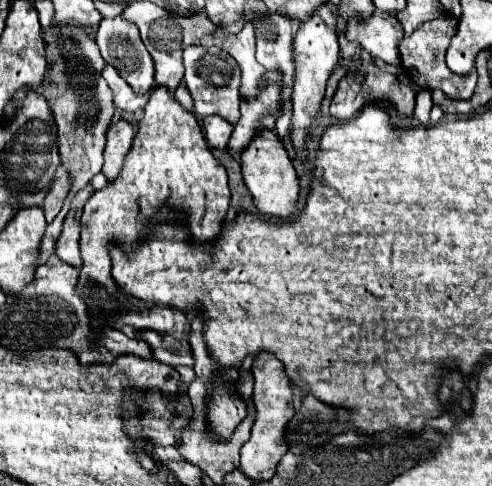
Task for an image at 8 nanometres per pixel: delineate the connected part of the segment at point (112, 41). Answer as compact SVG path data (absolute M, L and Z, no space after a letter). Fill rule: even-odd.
M120 17L112 19L102 19L98 33L96 33L96 45L104 57L104 61L112 61L118 73L124 77L124 81L134 89L134 93L144 95L152 85L154 85L154 67L152 67L152 57L144 49L144 43L140 41L140 33L134 23L128 23Z

